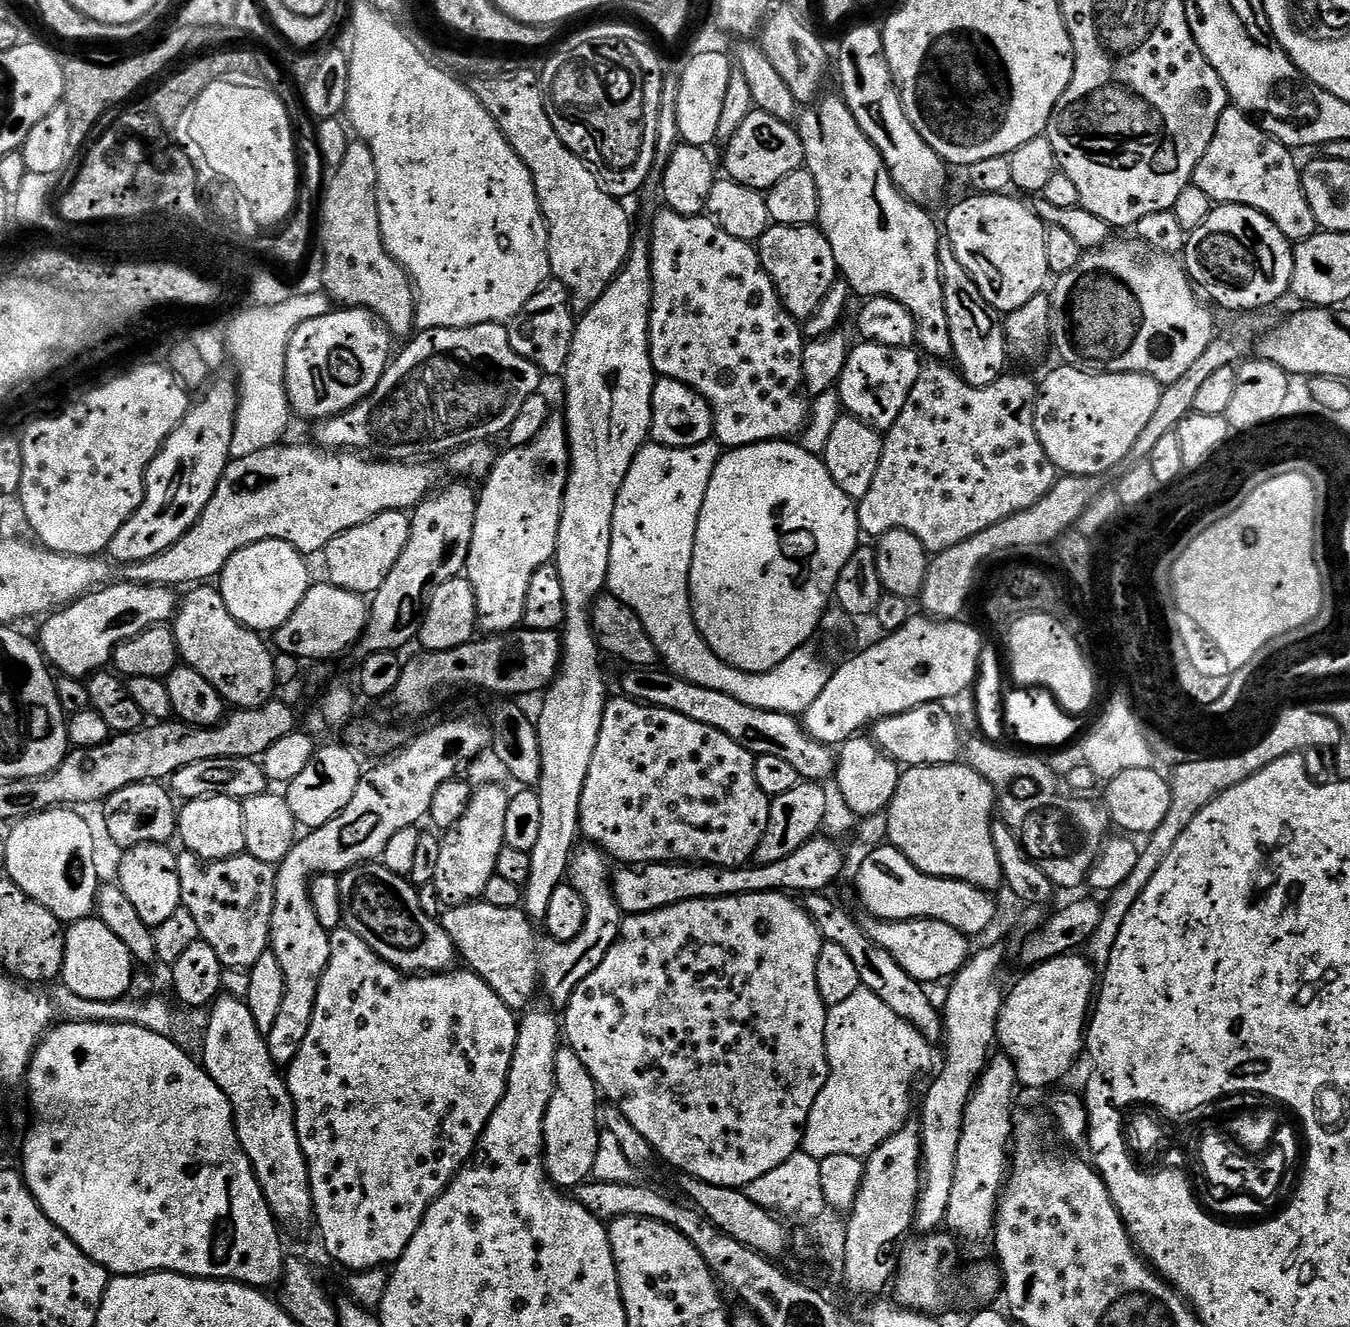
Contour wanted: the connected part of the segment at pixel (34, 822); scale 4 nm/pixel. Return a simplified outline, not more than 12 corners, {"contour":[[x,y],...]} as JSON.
{"contour":[[68,806],[6,836],[7,879],[65,925],[96,910],[96,840]]}

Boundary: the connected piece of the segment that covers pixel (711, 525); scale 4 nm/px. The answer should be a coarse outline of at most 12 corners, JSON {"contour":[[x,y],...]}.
{"contour":[[788,440],[725,451],[688,594],[730,666],[821,631],[857,505]]}

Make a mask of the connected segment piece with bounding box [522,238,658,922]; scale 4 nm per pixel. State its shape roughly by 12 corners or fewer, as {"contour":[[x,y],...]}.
{"contour":[[652,253],[576,320],[554,563],[560,667],[534,720],[544,921],[578,844],[606,695],[592,606],[652,430]]}

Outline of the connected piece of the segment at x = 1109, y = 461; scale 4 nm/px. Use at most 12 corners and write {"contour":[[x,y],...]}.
{"contour":[[1059,366],[1039,385],[1052,465],[1098,476],[1129,459],[1162,385]]}

